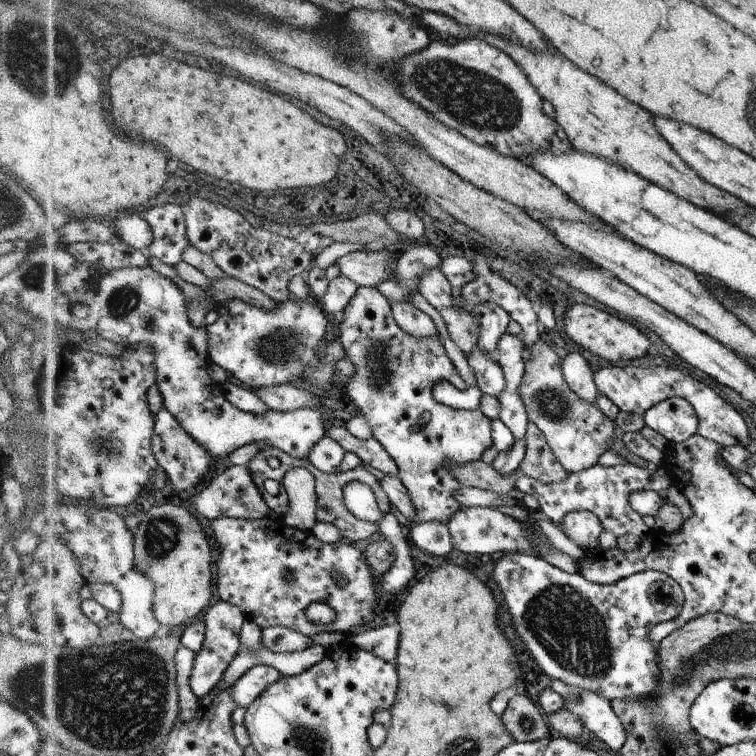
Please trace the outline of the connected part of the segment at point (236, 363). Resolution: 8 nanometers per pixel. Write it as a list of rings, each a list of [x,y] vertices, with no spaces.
[[[310,295],[298,302],[290,300],[291,298],[292,296],[290,296],[286,302],[276,302],[276,304],[278,304],[278,308],[272,308],[272,310],[269,310],[268,308],[260,308],[254,304],[248,304],[248,302],[240,299],[228,300],[228,302],[221,302],[217,304],[216,309],[218,309],[218,312],[221,315],[219,321],[206,326],[208,328],[208,332],[210,332],[210,356],[213,363],[223,366],[237,382],[255,390],[260,390],[260,388],[277,387],[280,386],[280,384],[294,384],[294,382],[299,378],[302,379],[306,374],[306,370],[310,368],[310,362],[312,362],[312,360],[314,360],[314,356],[316,356],[316,354],[314,354],[314,348],[320,344],[320,340],[322,340],[322,336],[324,336],[326,316],[324,316],[324,312],[322,312],[322,310],[320,310],[312,300],[310,300]]]

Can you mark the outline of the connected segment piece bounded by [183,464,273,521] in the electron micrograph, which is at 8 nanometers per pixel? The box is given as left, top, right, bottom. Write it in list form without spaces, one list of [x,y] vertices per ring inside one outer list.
[[[249,464],[234,465],[218,475],[209,487],[192,495],[188,495],[183,500],[189,504],[192,510],[200,516],[206,516],[210,520],[222,518],[222,516],[232,516],[244,519],[263,519],[273,514],[269,501],[264,498],[262,490],[258,488],[254,480],[254,472]]]

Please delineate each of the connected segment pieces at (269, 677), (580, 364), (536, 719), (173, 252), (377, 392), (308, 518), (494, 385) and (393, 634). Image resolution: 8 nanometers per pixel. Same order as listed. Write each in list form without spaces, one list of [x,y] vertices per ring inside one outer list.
[[[258,665],[249,670],[234,685],[234,698],[240,707],[249,709],[261,698],[262,694],[278,684],[285,674],[270,665]]]
[[[565,352],[563,359],[565,380],[573,392],[584,402],[595,404],[598,391],[595,385],[594,372],[581,352]]]
[[[515,695],[501,715],[516,743],[534,742],[546,737],[548,728],[540,716],[540,710],[526,695]]]
[[[167,203],[150,208],[143,215],[149,220],[156,236],[148,253],[176,267],[184,260],[184,252],[191,245],[184,205]]]
[[[358,287],[355,294],[350,298],[348,304],[343,310],[343,320],[338,325],[338,338],[340,344],[344,347],[345,357],[349,358],[354,364],[354,376],[350,378],[350,382],[345,386],[345,394],[350,400],[350,407],[353,407],[356,410],[356,413],[364,416],[372,428],[373,437],[382,444],[386,449],[386,452],[390,455],[390,458],[396,462],[398,466],[398,478],[404,484],[404,488],[408,490],[408,496],[416,508],[416,516],[412,520],[411,524],[422,524],[423,522],[436,521],[436,522],[447,522],[461,510],[461,502],[457,500],[457,492],[461,490],[462,486],[458,482],[453,482],[449,480],[447,474],[447,466],[444,465],[447,461],[454,464],[466,464],[473,463],[475,460],[480,459],[484,450],[490,448],[493,445],[493,420],[485,416],[480,410],[464,410],[464,409],[455,409],[445,404],[439,402],[436,397],[433,395],[433,388],[436,386],[437,382],[440,380],[448,380],[452,383],[458,390],[466,390],[466,382],[458,376],[452,360],[448,358],[446,350],[444,350],[444,343],[441,338],[418,338],[417,336],[412,336],[410,333],[407,333],[401,325],[396,321],[396,318],[393,316],[392,305],[389,303],[389,299],[381,292],[380,289],[376,287]]]
[[[295,467],[284,478],[284,484],[291,498],[290,512],[286,522],[291,528],[312,532],[316,519],[315,478],[305,467]]]
[[[474,346],[470,354],[464,355],[474,372],[482,394],[488,394],[500,400],[500,396],[505,394],[508,386],[504,368],[490,355],[490,352],[486,352],[484,348],[480,350],[478,346]]]
[[[399,620],[393,624],[382,626],[378,629],[364,632],[349,637],[349,643],[365,650],[366,652],[373,652],[377,657],[385,661],[395,661],[398,650],[400,634]]]

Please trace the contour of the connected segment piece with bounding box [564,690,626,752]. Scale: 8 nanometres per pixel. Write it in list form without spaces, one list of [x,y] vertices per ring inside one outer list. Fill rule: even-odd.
[[[583,690],[578,700],[565,700],[564,707],[576,714],[582,724],[614,752],[625,746],[625,727],[614,712],[611,700],[606,700],[606,697],[598,693]]]

